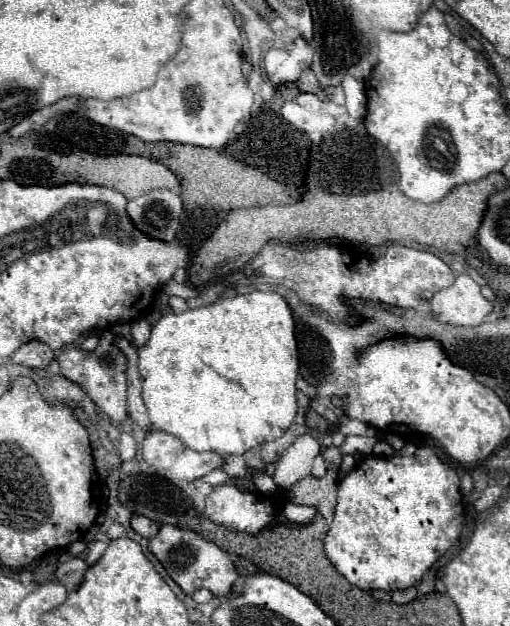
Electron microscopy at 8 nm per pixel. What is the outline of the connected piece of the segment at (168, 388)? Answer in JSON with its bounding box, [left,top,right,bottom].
[136,291,300,455]

